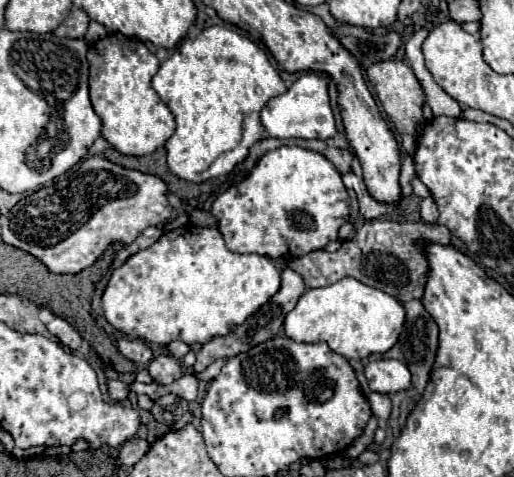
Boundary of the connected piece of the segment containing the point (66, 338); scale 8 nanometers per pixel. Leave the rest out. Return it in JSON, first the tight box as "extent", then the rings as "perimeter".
{"extent":[47,317,83,351],"perimeter":[[[55,317],[51,323],[47,323],[47,329],[49,329],[51,335],[55,335],[71,351],[77,351],[79,345],[83,343],[81,335],[65,319],[61,319],[61,317]]]}

